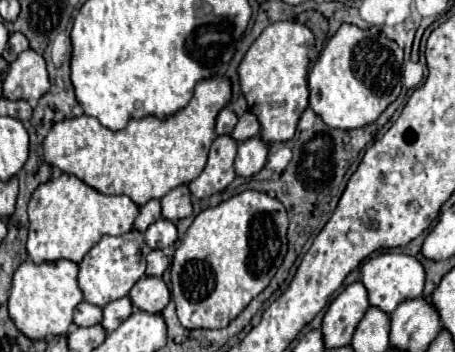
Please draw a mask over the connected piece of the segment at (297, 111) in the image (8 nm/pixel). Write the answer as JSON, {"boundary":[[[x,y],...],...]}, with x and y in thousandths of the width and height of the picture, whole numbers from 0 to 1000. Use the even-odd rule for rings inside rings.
{"boundary":[[[611,60],[589,71],[571,105],[554,122],[545,151],[536,156],[527,190],[523,190],[523,219],[527,219],[527,259],[541,276],[545,315],[563,327],[571,349],[571,395],[580,406],[598,401],[637,401],[651,378],[651,355],[677,304],[677,134],[690,122],[690,99],[673,71],[646,65],[646,60]]]}

